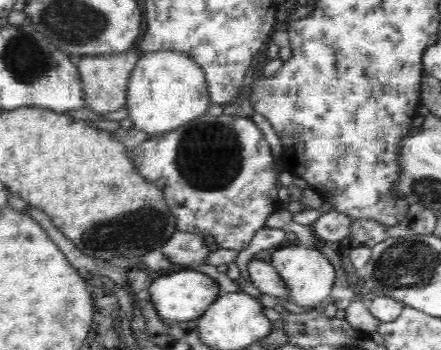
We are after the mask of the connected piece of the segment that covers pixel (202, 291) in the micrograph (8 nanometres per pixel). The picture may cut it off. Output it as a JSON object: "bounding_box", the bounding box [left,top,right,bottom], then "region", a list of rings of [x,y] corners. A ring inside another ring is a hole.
{"bounding_box":[148,269,219,323],"region":[[[193,269],[161,276],[153,280],[148,290],[157,315],[160,315],[163,323],[177,323],[177,321],[191,321],[199,318],[219,295],[217,283],[211,277]]]}

